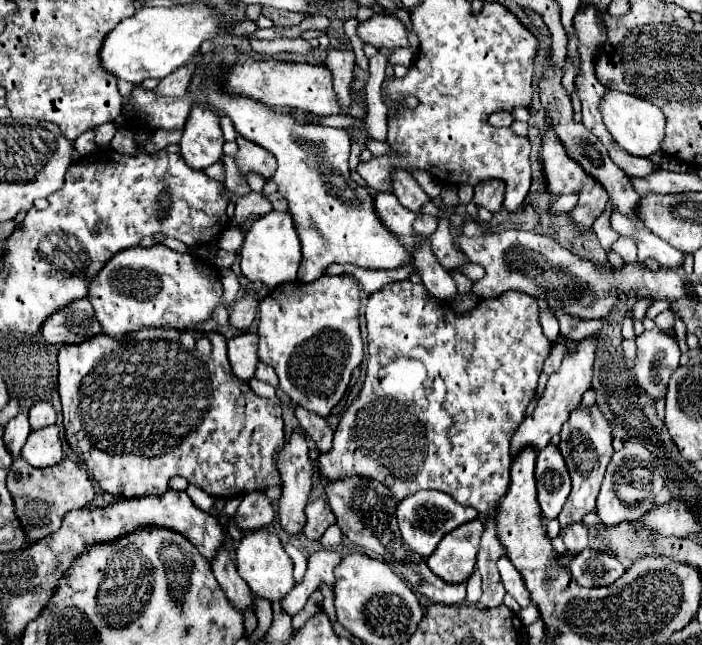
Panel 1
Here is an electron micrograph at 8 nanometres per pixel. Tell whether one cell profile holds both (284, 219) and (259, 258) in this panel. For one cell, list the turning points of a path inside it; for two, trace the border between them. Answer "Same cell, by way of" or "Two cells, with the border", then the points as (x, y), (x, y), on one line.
Same cell, by way of (255, 257)

